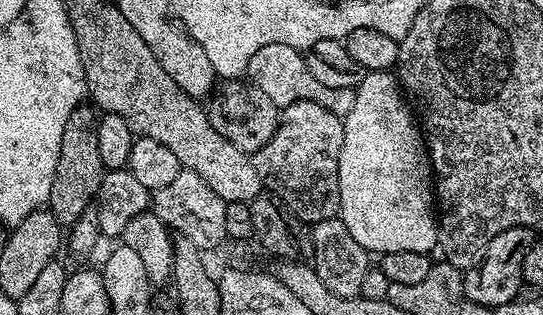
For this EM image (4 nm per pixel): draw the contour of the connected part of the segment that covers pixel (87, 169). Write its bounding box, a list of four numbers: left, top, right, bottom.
[48,108,104,227]

